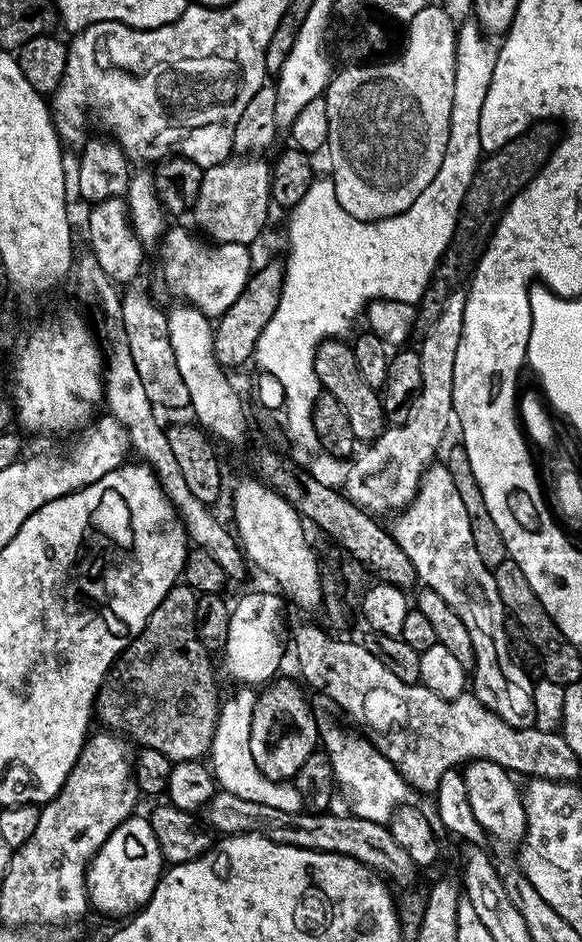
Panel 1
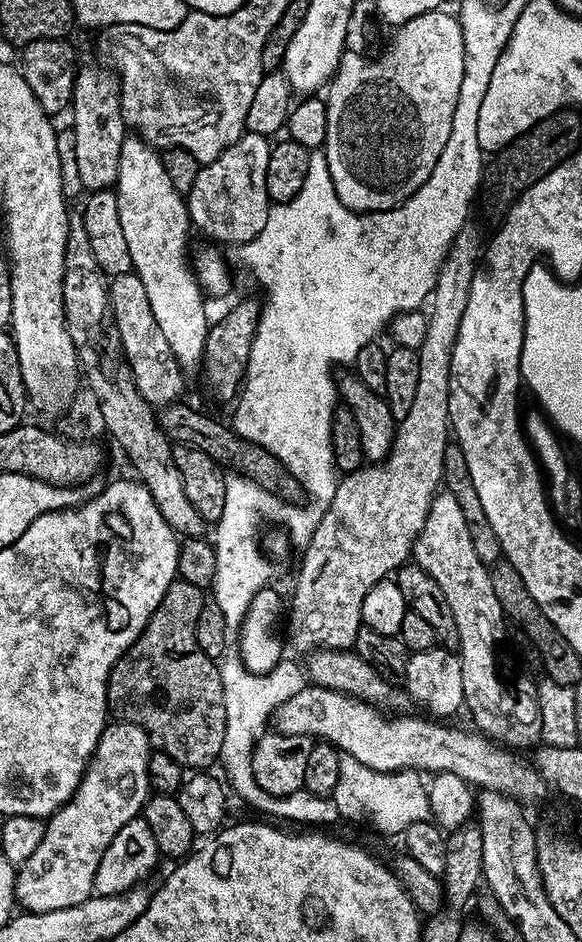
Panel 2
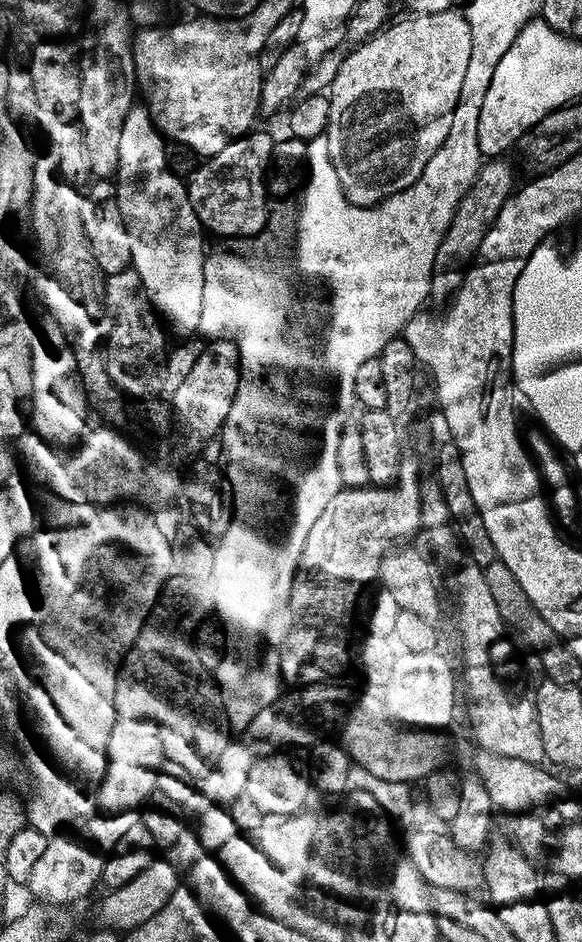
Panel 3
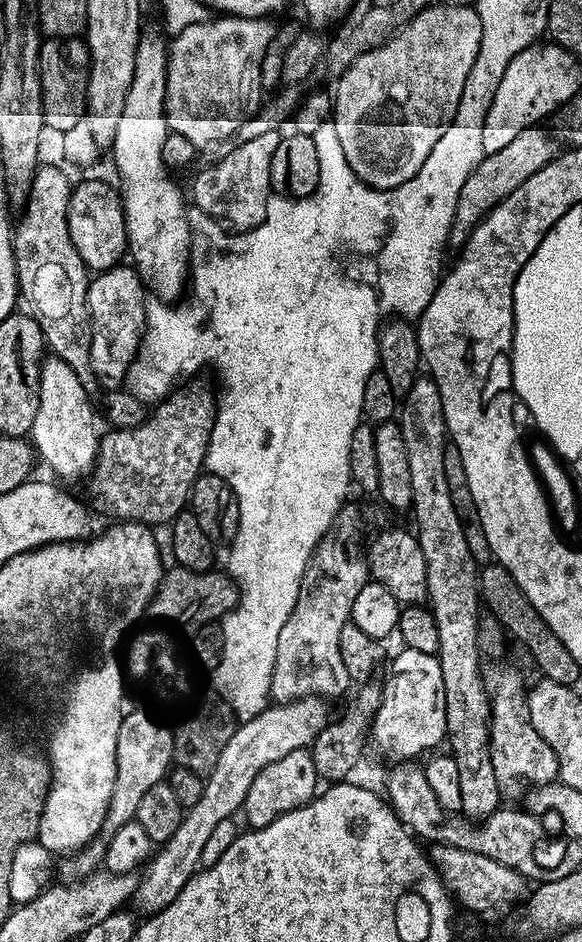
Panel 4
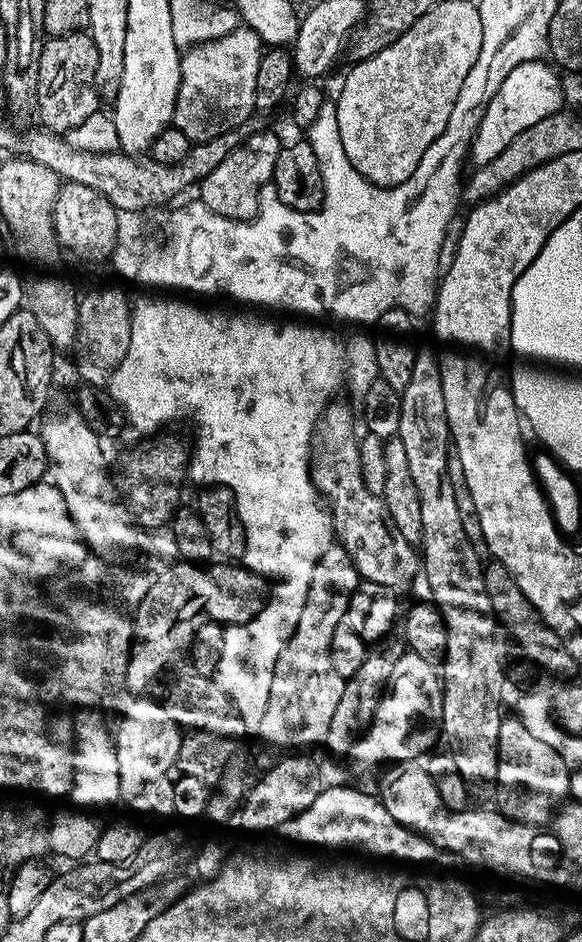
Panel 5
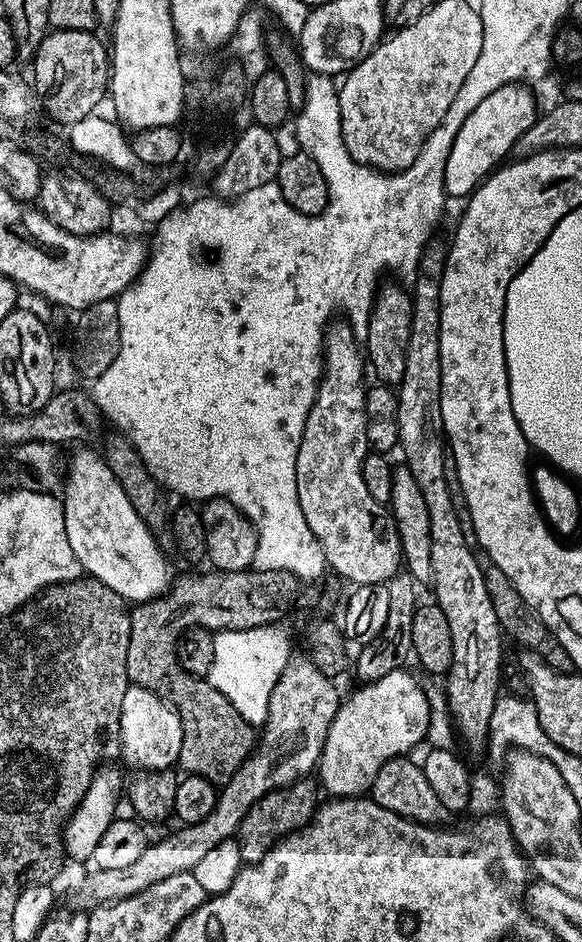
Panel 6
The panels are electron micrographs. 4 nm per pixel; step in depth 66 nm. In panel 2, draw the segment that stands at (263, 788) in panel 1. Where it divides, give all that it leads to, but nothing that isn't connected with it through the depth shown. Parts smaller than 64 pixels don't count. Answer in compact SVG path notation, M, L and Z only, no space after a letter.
M228 649L219 663L223 686L223 701L226 702L226 731L223 735L220 762L224 764L228 780L233 790L252 807L276 818L304 822L306 826L324 826L341 821L338 806L331 797L310 794L307 789L300 789L294 794L276 796L267 794L258 786L253 774L252 752L257 737L265 731L270 717L277 707L286 703L294 694L308 686L305 673L300 669L292 670L288 658L282 658L276 666L262 675L254 674L241 662L235 649Z

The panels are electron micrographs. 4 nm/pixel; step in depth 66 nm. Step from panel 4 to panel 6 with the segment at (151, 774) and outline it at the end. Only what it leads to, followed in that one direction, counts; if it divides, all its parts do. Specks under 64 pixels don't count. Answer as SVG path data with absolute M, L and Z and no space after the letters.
M130 686L126 690L126 698L122 698L120 707L120 756L128 764L133 764L133 769L146 772L163 772L171 769L177 763L179 751L183 742L182 722L175 708L171 708L165 700L159 700L150 690Z

